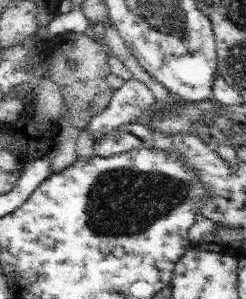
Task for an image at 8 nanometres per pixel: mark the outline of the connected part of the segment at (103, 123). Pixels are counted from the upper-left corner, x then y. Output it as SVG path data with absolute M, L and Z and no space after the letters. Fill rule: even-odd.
M136 79L127 80L121 88L113 90L112 98L108 106L102 110L99 114L96 114L88 124L91 134L94 136L94 140L97 141L105 134L111 133L113 130L120 130L124 124L136 123L143 114L144 110L148 110L151 104L154 104L156 98L154 93L148 88L148 85L140 82Z

